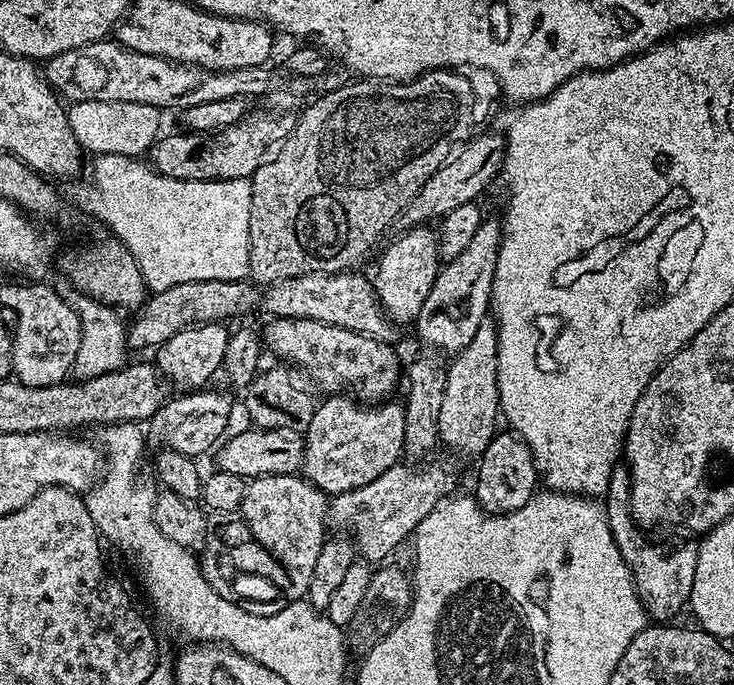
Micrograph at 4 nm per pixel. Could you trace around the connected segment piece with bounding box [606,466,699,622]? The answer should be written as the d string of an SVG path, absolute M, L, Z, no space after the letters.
M617 466L612 469L606 493L606 511L608 525L612 531L614 542L626 562L636 587L638 598L644 611L656 622L672 622L680 611L686 608L694 582L695 567L698 564L699 550L695 543L676 544L673 548L659 548L656 544L644 540L641 531L630 515L630 490L632 489L632 473L627 467Z

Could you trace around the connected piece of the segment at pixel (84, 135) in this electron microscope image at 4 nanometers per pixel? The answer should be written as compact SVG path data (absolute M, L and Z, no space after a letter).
M78 100L67 105L70 130L78 138L85 153L96 156L130 156L140 158L156 143L161 135L161 109L138 102L102 102Z

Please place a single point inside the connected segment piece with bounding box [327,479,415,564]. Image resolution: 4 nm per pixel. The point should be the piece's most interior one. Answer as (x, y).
(368, 512)

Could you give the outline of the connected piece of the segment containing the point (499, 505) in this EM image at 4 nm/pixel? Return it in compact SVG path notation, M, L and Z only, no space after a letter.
M504 430L492 437L488 449L478 457L474 499L489 514L513 512L530 502L538 491L538 473L532 452L519 436Z

